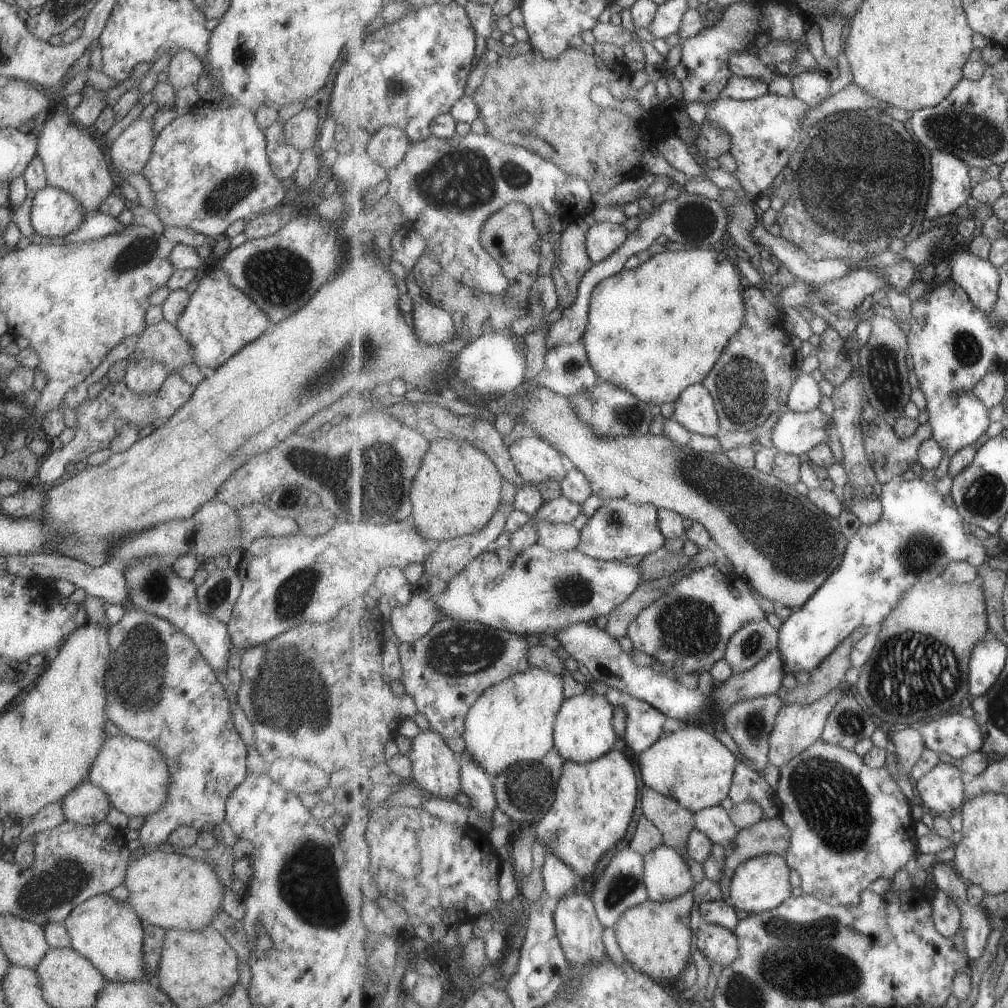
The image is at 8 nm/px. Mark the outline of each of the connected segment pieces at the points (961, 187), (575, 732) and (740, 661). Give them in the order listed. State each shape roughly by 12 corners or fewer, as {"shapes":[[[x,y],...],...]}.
{"shapes":[[[945,150],[933,152],[936,220],[972,203],[971,166]],[[607,696],[566,700],[556,749],[589,763],[611,753],[619,737]],[[752,621],[732,637],[726,660],[746,674],[779,648],[781,629]]]}

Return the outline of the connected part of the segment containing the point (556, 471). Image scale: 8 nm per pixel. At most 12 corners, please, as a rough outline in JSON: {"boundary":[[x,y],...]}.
{"boundary":[[542,436],[510,447],[528,483],[563,483],[571,465]]}

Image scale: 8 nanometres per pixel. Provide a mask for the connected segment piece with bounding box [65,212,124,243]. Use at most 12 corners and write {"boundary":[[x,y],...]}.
{"boundary":[[96,212],[65,237],[83,243],[121,231],[116,217]]}

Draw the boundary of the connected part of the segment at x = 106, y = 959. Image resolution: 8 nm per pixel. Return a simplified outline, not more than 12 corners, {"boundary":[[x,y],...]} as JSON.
{"boundary":[[102,893],[64,922],[71,946],[115,983],[144,981],[144,931]]}

